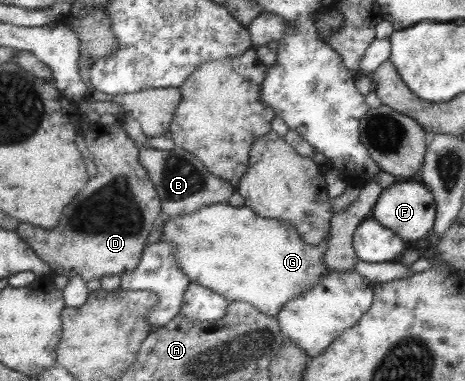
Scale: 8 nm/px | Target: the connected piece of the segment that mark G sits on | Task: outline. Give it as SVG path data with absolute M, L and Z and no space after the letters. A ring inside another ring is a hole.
M228 204L201 207L187 215L167 219L160 239L173 244L173 258L190 278L191 283L199 283L215 291L229 303L233 301L251 303L257 311L270 317L275 317L286 302L322 282L329 270L323 258L327 251L328 238L317 246L309 246L303 242L291 223L261 218L249 208L233 208Z

